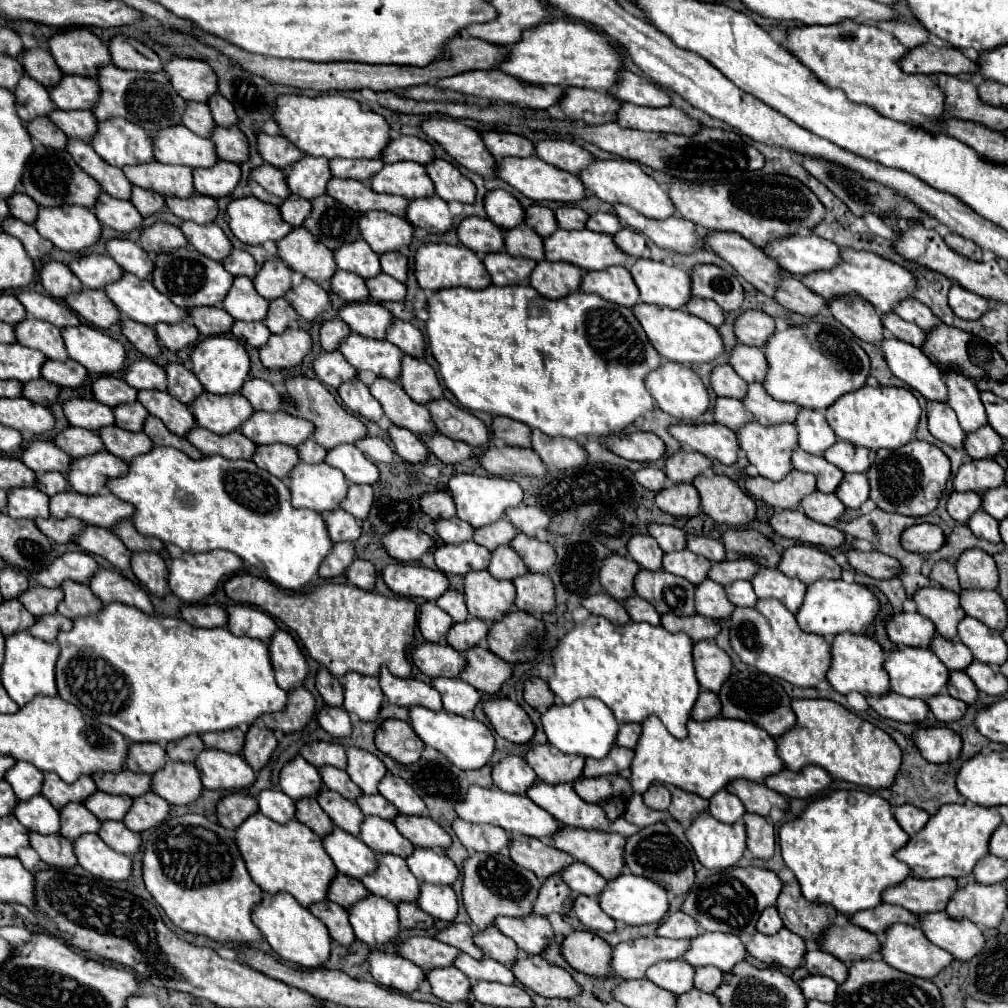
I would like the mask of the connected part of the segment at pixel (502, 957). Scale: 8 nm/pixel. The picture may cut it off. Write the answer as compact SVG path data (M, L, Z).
M490 926L484 932L476 932L474 942L484 950L484 954L488 958L494 958L496 962L502 962L504 966L512 966L518 960L518 948L512 942L512 938L500 934L500 930L496 930L496 926Z

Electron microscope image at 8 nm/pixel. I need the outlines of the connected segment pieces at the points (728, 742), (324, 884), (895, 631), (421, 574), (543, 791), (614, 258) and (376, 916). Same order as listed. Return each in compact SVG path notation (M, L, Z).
M650 716L642 724L642 736L636 746L636 756L632 760L632 788L636 794L644 794L652 782L672 784L686 792L698 794L710 800L718 790L724 790L734 780L750 780L762 784L768 776L784 770L784 762L778 756L778 746L772 736L762 728L732 720L732 718L714 718L706 722L688 722L688 738L678 740L664 730L662 722L656 716Z
M258 812L236 830L236 844L252 880L266 894L274 896L280 892L288 892L306 908L328 898L328 886L332 884L332 878L336 878L338 870L332 858L328 858L328 854L324 852L322 838L316 836L302 822L292 820L282 826Z
M894 614L894 618L886 624L888 636L894 644L898 644L900 648L906 646L916 646L916 648L928 648L932 638L936 636L936 628L932 626L932 622L928 622L928 618L920 616L920 614Z
M390 564L382 572L388 588L404 598L424 598L436 602L450 588L446 574L418 564Z
M536 782L530 790L528 790L528 798L532 802L536 802L540 808L544 808L546 812L550 812L558 822L566 824L566 826L574 826L574 828L584 828L584 830L600 830L600 832L616 832L622 836L632 836L636 834L636 830L640 830L638 826L626 822L622 816L616 818L616 822L608 822L608 818L604 818L604 810L600 810L598 804L588 804L584 802L572 788L572 784L544 784L544 782Z
M558 228L552 236L544 238L544 250L546 250L546 260L550 262L568 262L574 264L582 270L606 270L608 266L626 266L634 262L636 258L630 254L624 254L612 236L600 234L600 232L590 232L590 230L562 230Z
M370 894L368 898L348 908L348 912L356 938L366 942L370 948L398 942L400 920L396 904Z

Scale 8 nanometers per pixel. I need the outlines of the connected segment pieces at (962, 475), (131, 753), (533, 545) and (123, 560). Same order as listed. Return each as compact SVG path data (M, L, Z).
M972 460L960 466L954 488L956 492L976 492L984 494L984 490L992 490L996 486L1006 484L1006 472L996 460Z
M132 744L128 750L126 768L132 772L156 774L166 764L166 750L160 744Z
M518 534L510 546L520 554L524 564L530 572L544 572L548 574L550 568L556 564L556 552L548 542L540 542L536 538L528 538L524 534Z
M86 526L86 530L78 534L74 540L86 552L106 558L114 568L130 570L132 552L124 546L124 542L120 542L120 538L114 532L106 528L98 528L98 526Z

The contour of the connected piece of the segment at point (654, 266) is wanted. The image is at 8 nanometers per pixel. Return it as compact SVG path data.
M638 258L638 262L630 268L630 274L640 290L640 300L646 304L686 308L692 298L692 278L690 272L682 268Z

